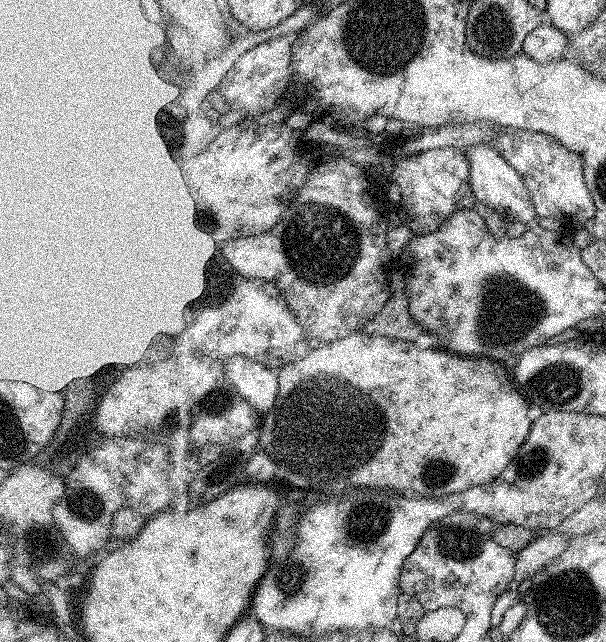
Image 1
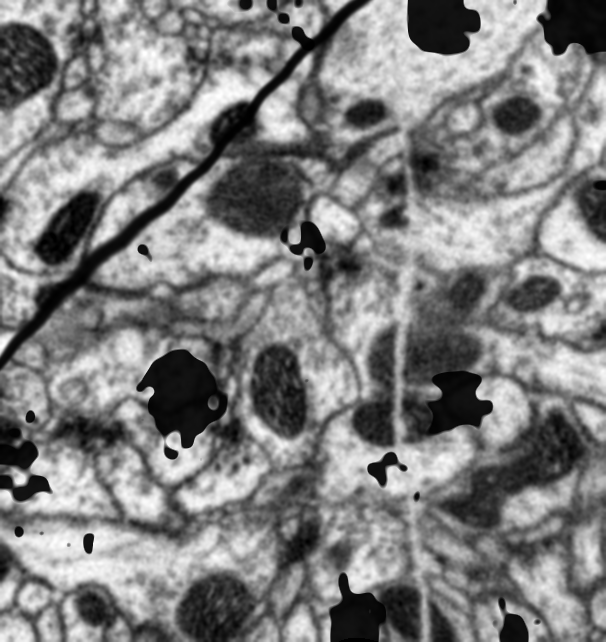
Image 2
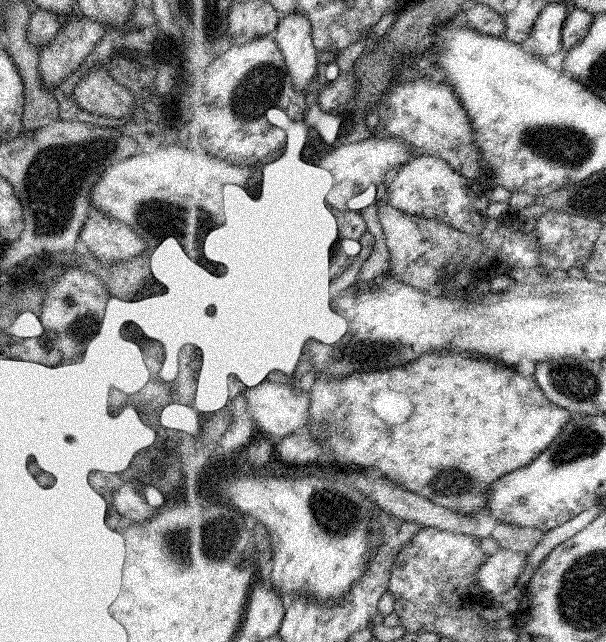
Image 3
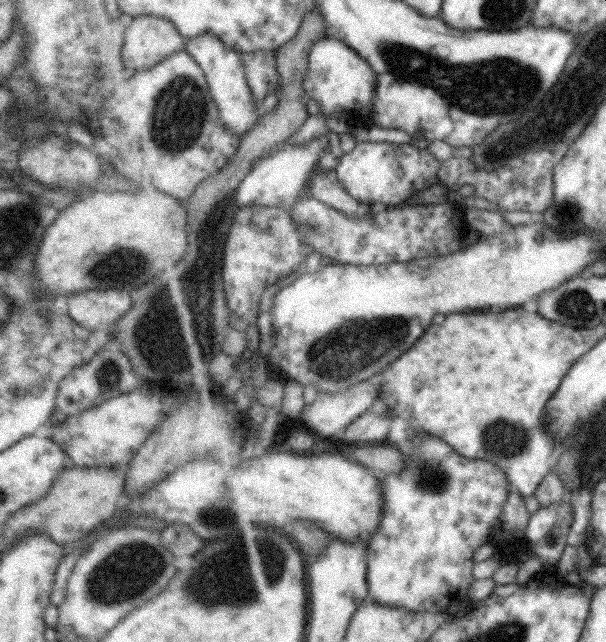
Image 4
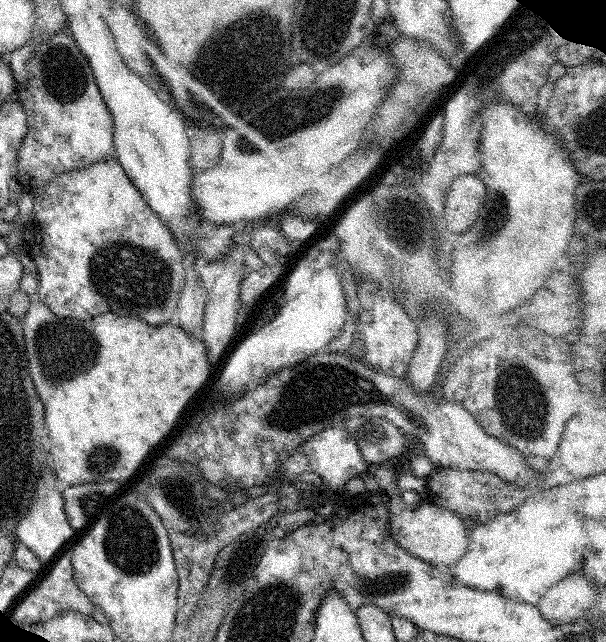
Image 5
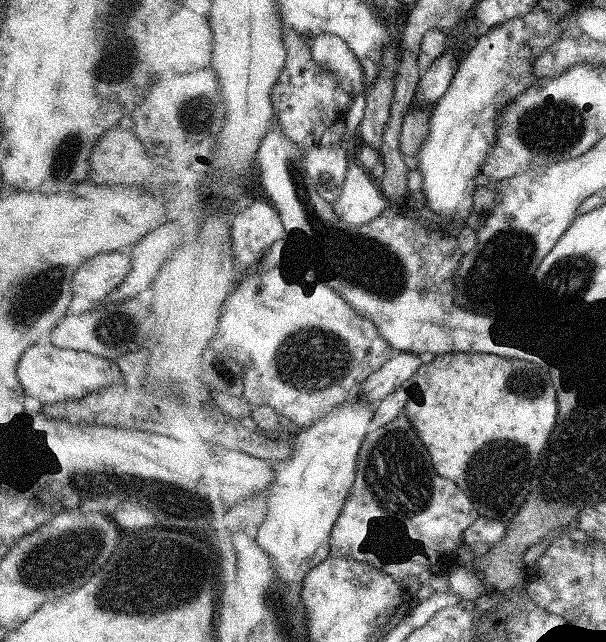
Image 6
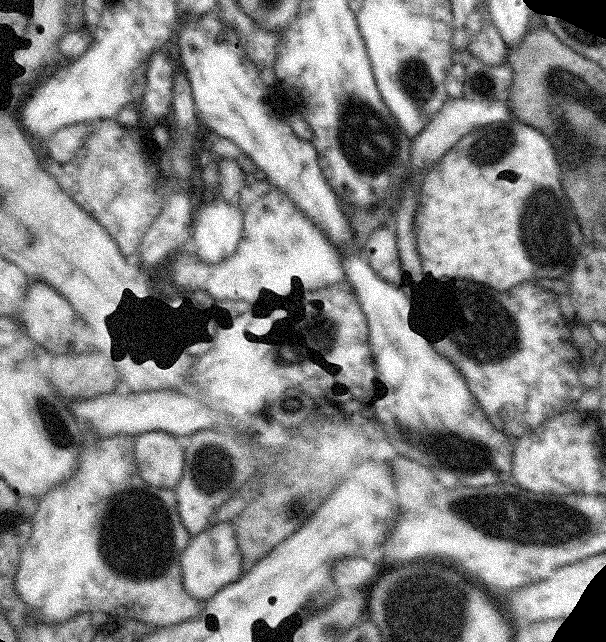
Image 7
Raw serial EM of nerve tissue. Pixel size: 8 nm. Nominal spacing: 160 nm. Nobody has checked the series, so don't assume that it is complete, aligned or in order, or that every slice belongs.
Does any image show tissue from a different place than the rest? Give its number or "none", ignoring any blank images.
none

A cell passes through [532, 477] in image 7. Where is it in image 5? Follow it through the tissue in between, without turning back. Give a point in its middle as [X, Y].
[67, 127]

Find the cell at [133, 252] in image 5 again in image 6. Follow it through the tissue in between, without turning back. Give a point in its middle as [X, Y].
[405, 513]

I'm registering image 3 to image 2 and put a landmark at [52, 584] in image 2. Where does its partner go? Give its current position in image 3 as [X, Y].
[561, 51]

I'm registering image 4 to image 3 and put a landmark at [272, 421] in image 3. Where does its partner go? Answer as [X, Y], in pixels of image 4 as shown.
[307, 425]

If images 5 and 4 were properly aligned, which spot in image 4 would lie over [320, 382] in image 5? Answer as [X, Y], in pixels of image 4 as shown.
[320, 245]

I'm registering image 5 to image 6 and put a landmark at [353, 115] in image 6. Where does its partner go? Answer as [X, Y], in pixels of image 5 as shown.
[406, 506]

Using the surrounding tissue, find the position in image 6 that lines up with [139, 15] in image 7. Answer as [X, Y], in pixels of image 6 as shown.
[456, 25]

